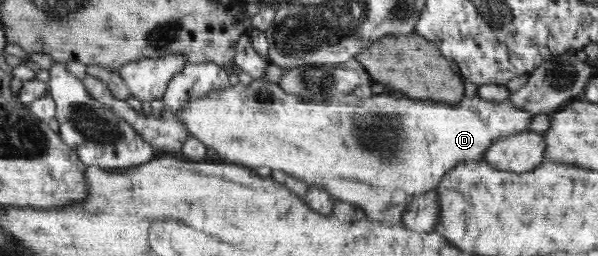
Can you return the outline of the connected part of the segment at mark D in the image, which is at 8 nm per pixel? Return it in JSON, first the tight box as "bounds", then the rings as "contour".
{"bounds":[180,79,530,222],"contour":[[[254,79],[251,84],[244,86],[242,83],[232,86],[232,88],[226,88],[224,91],[212,91],[206,97],[191,100],[188,103],[188,108],[180,114],[182,122],[188,126],[188,130],[196,136],[196,139],[202,141],[202,144],[207,147],[214,148],[226,163],[242,164],[242,166],[257,169],[259,166],[268,166],[272,171],[281,170],[302,179],[309,186],[315,185],[321,187],[325,191],[338,201],[348,202],[359,206],[366,212],[372,212],[374,210],[374,218],[380,220],[380,222],[392,222],[392,214],[388,212],[390,210],[390,202],[376,202],[376,194],[384,198],[392,196],[394,190],[402,190],[406,192],[408,200],[410,196],[416,196],[431,190],[436,190],[438,183],[442,180],[442,177],[446,173],[452,170],[453,166],[461,164],[462,161],[480,161],[483,160],[485,154],[488,153],[490,146],[496,140],[500,140],[502,137],[513,136],[514,133],[521,133],[522,131],[528,131],[528,122],[530,122],[529,111],[518,110],[517,106],[513,105],[510,100],[500,102],[500,104],[494,104],[483,100],[477,95],[474,98],[463,98],[462,101],[457,102],[455,105],[442,104],[442,102],[428,101],[428,100],[410,100],[410,98],[403,97],[397,98],[392,96],[376,95],[371,98],[358,98],[354,94],[342,95],[342,96],[330,96],[334,104],[304,104],[304,100],[298,95],[287,94],[282,91],[282,88],[278,87],[278,84],[272,82],[266,82],[262,79]]]}

